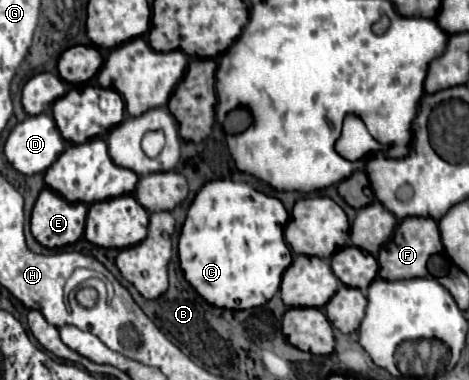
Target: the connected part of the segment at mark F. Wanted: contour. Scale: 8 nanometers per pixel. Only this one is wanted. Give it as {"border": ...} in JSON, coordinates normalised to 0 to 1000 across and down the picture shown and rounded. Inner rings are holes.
{"border":[[[857,576],[849,592],[849,608],[840,608],[832,639],[814,650],[806,671],[806,729],[823,739],[844,739],[844,734],[883,734],[883,729],[913,729],[913,682],[930,666],[947,666],[934,592],[925,576]]]}

